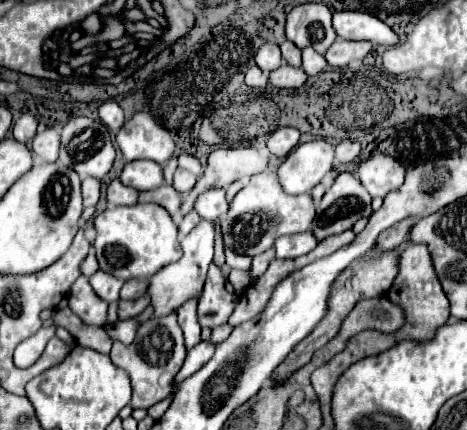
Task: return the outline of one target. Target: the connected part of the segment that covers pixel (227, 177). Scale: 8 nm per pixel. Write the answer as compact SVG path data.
M218 148L208 156L204 174L188 194L184 204L196 202L196 198L210 188L226 188L240 176L252 176L266 170L266 158L254 148Z

